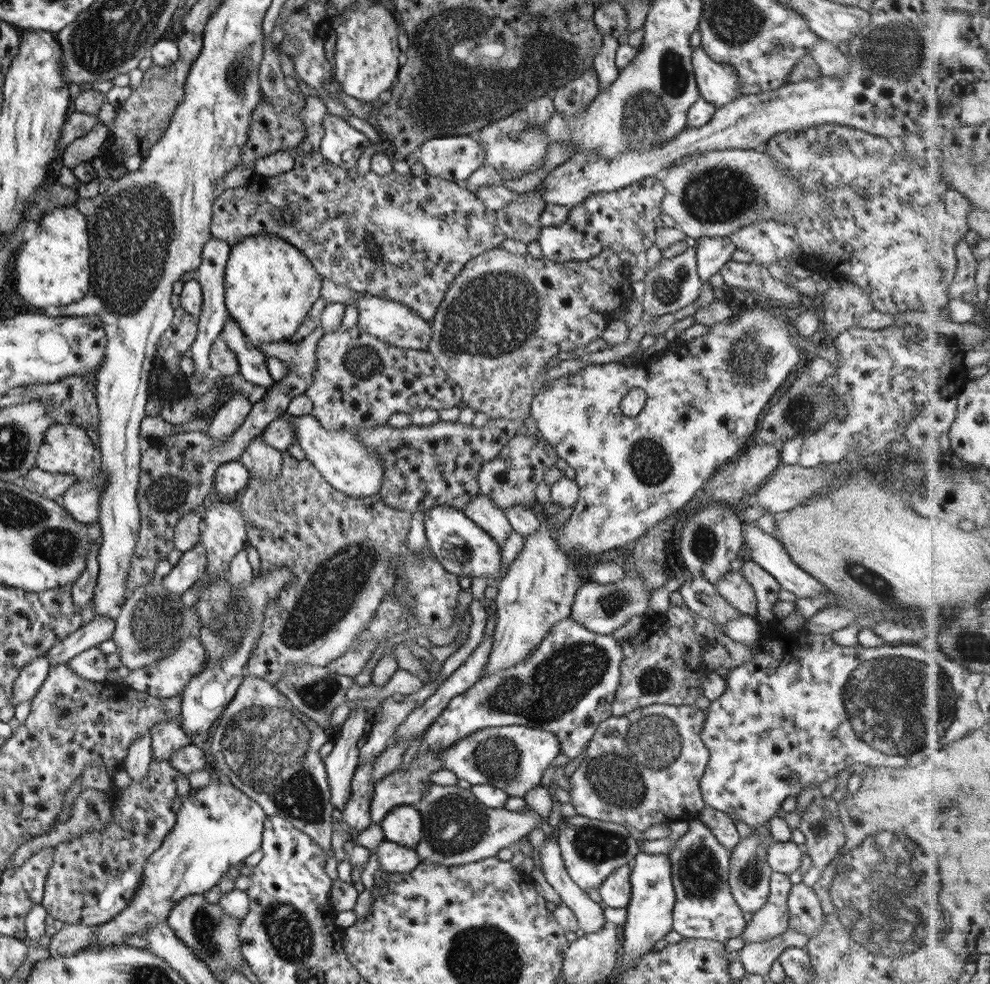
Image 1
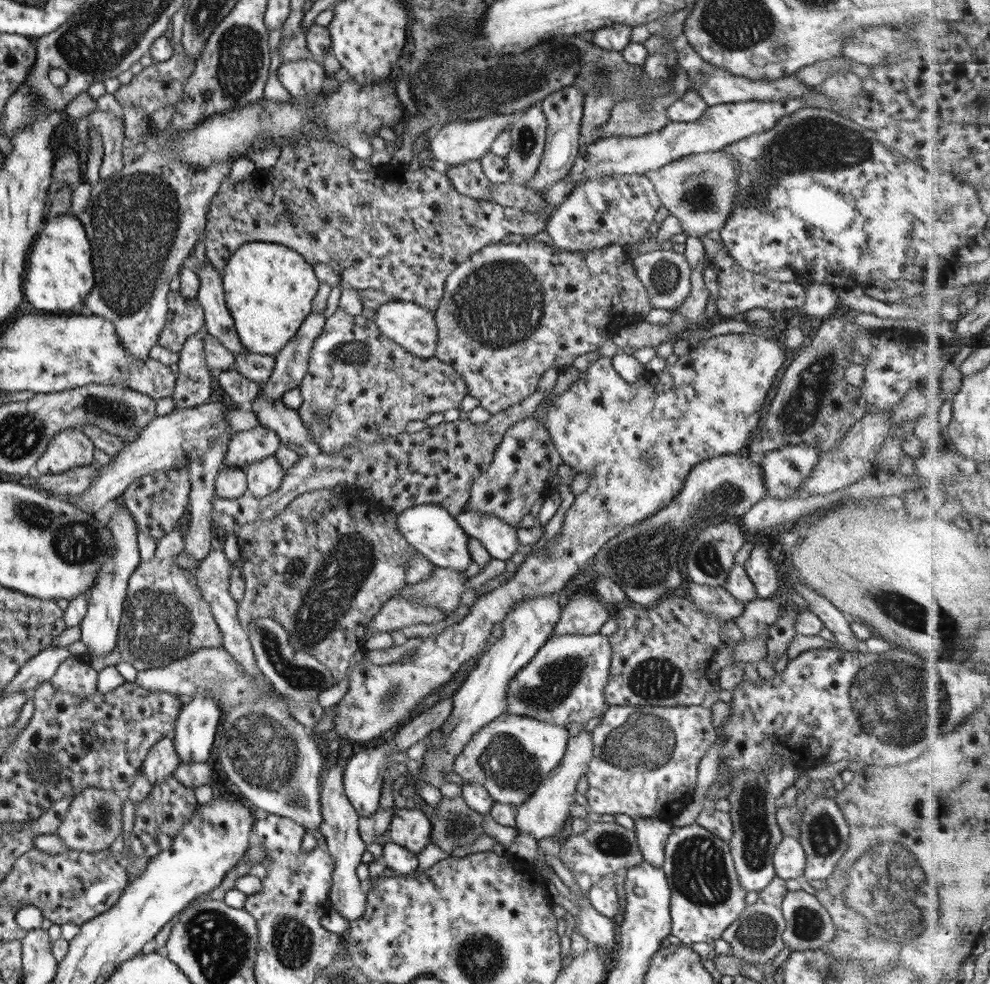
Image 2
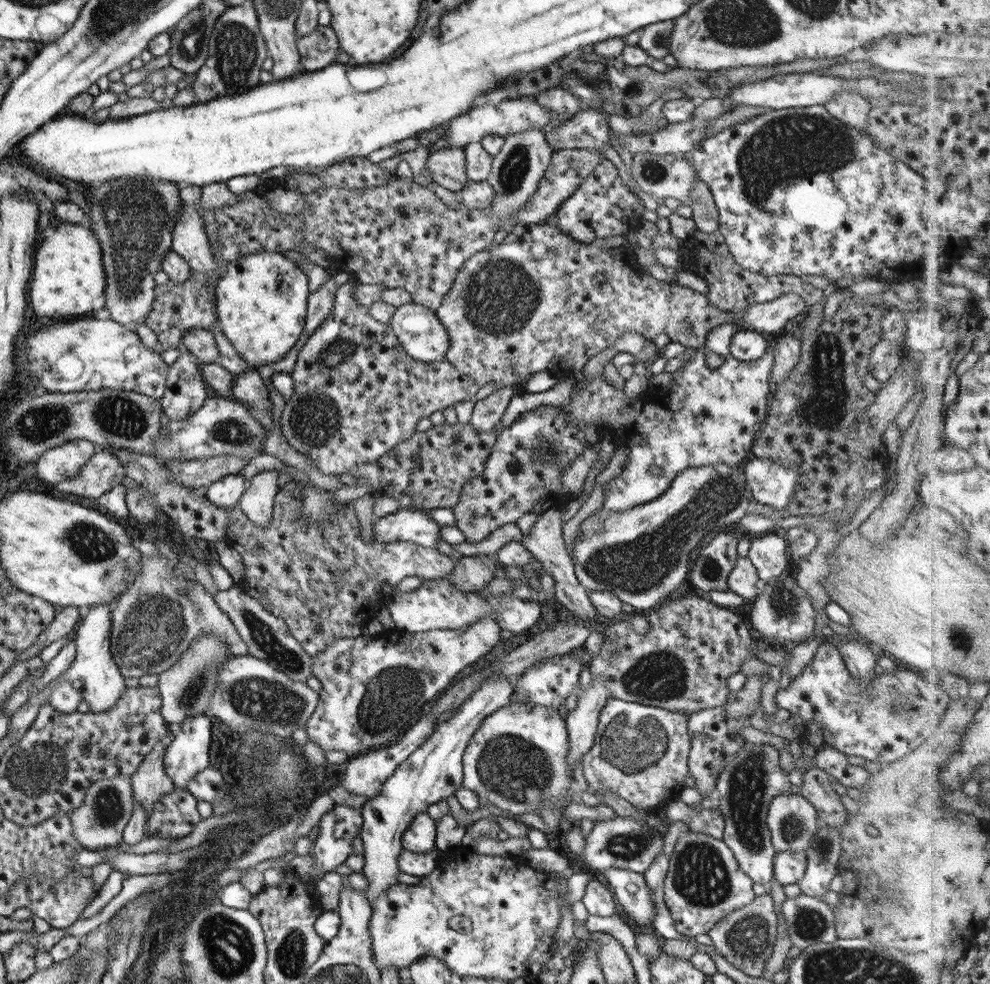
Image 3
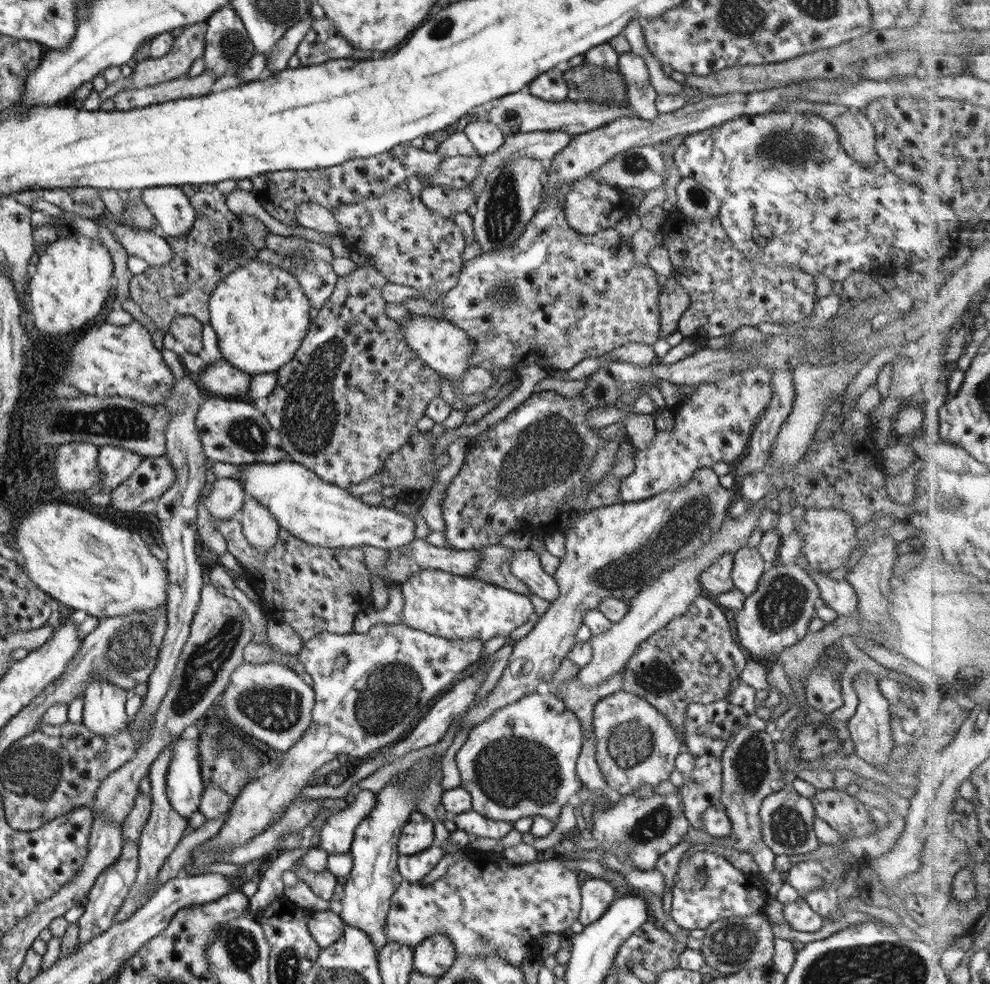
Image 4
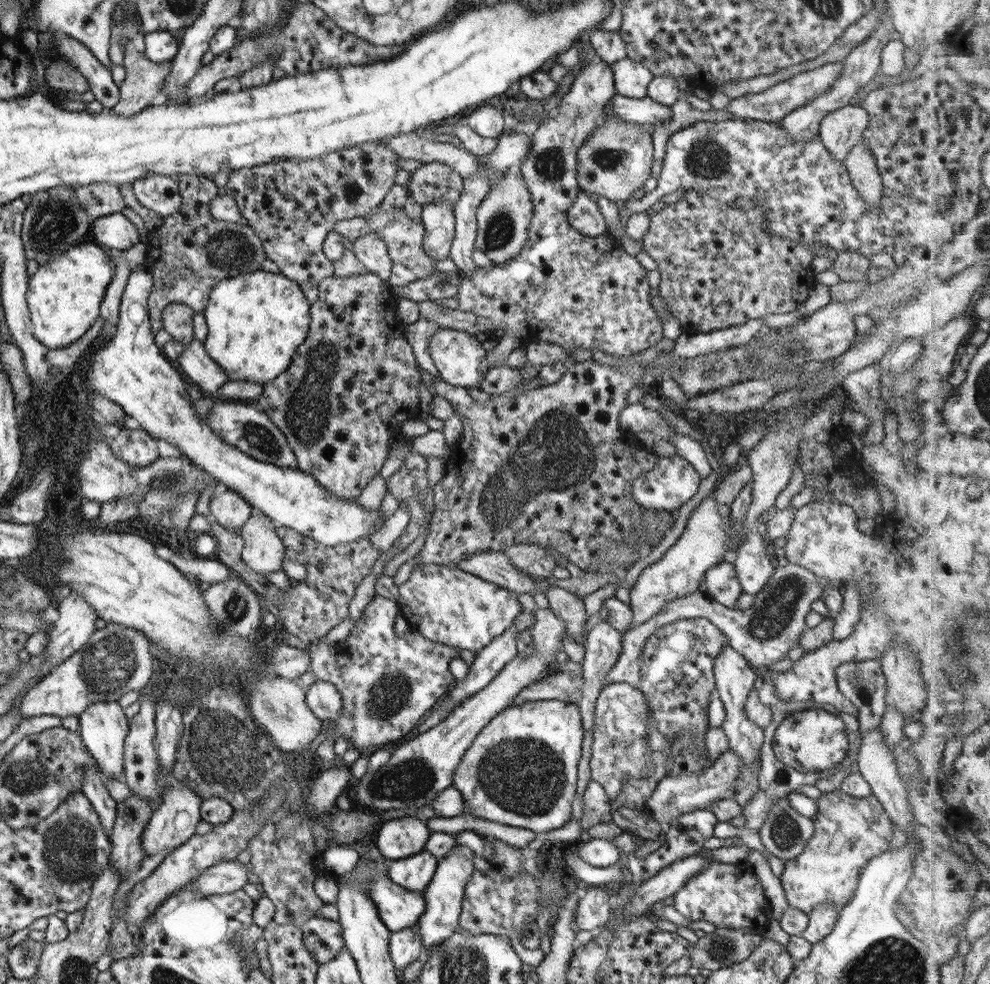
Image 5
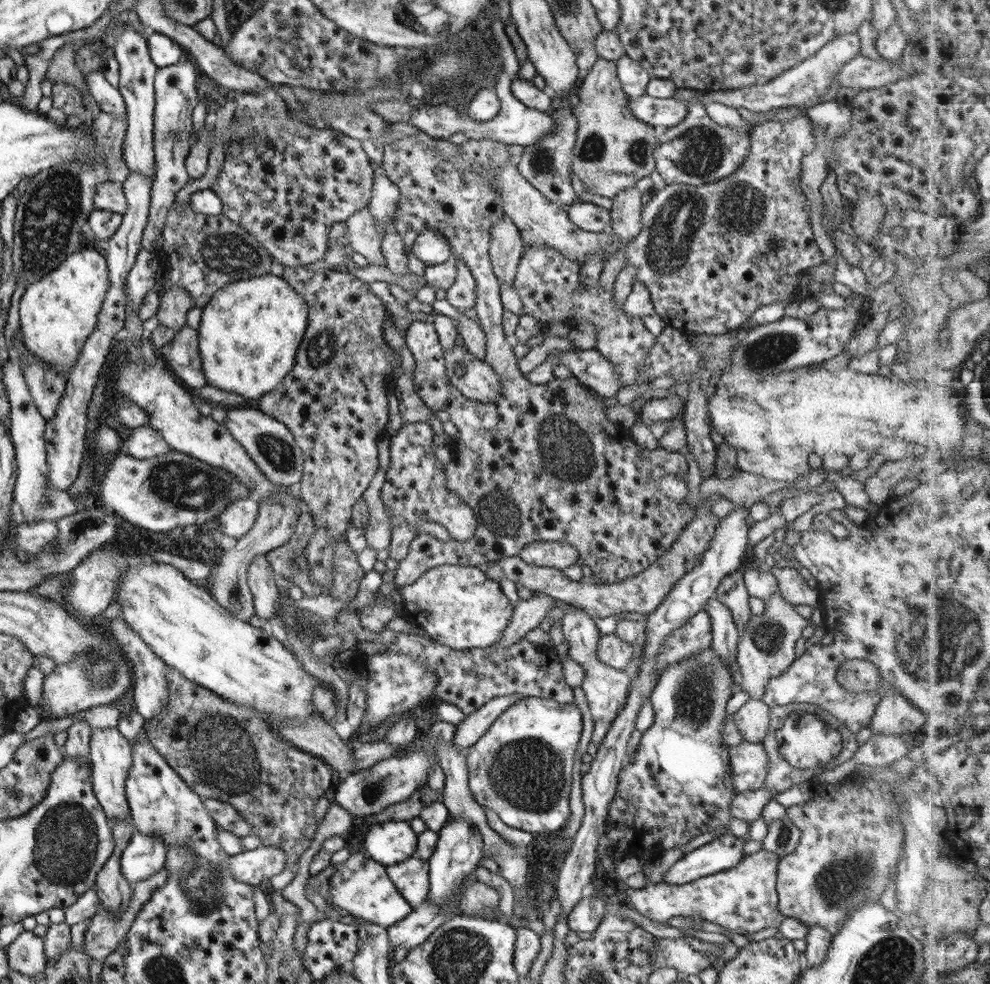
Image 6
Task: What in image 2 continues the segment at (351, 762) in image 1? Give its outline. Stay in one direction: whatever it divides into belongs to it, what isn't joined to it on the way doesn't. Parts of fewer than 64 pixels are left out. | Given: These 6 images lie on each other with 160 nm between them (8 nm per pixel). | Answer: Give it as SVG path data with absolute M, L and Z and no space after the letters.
M343 754L336 756L334 765L323 774L320 785L320 815L321 824L318 826L319 834L324 838L322 846L333 859L334 867L331 871L331 886L328 890L328 906L335 909L345 920L357 920L365 910L366 890L355 876L355 868L360 863L360 857L365 845L357 833L358 814L347 800L342 787L342 772L344 767L338 764L345 762Z

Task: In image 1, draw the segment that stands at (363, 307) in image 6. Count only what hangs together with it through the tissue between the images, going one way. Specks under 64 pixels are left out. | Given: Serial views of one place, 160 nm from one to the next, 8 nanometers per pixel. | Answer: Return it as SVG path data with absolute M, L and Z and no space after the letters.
M355 326L347 330L333 329L322 333L315 350L315 368L311 382L304 390L304 395L311 401L310 415L314 416L325 430L344 428L357 432L364 428L385 426L387 419L395 412L409 414L414 408L431 410L455 408L461 401L462 392L425 350L413 350L391 346Z

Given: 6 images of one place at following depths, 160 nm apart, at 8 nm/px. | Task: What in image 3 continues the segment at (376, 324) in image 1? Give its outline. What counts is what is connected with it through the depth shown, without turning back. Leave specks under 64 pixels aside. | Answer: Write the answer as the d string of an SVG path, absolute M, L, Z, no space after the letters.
M405 303L395 307L388 325L407 356L428 363L443 360L450 340L431 309Z

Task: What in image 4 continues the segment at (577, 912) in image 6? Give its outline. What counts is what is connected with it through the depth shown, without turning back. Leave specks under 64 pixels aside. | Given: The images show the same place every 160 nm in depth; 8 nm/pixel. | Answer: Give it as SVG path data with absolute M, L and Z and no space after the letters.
M587 878L580 883L578 921L583 927L595 922L615 899L613 888L604 879Z

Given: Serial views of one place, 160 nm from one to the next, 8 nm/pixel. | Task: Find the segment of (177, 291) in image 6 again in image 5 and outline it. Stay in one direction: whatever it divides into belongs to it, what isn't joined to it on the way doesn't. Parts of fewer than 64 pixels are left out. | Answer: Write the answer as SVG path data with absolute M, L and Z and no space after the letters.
M171 303L164 306L160 312L160 324L172 339L185 346L192 335L192 316L194 311L190 306L181 303Z

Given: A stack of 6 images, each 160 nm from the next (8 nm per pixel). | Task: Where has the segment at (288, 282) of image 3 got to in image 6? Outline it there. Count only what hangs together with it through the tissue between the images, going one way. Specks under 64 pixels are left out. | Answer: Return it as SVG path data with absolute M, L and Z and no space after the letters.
M269 273L227 283L225 286L218 288L201 309L202 311L196 335L198 338L198 353L200 354L201 368L206 384L213 388L218 388L219 390L226 390L227 392L238 394L244 398L246 404L254 404L266 392L277 389L281 385L284 376L294 365L296 350L301 338L303 338L303 333L307 326L307 307L303 298L301 298L301 296L299 296L281 277Z

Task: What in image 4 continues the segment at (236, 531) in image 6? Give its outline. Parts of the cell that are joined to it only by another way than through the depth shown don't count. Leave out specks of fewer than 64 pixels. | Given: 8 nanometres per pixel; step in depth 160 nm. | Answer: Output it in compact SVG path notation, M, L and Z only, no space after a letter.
M215 479L209 494L203 500L203 507L212 519L237 518L243 503L244 491L236 479Z

